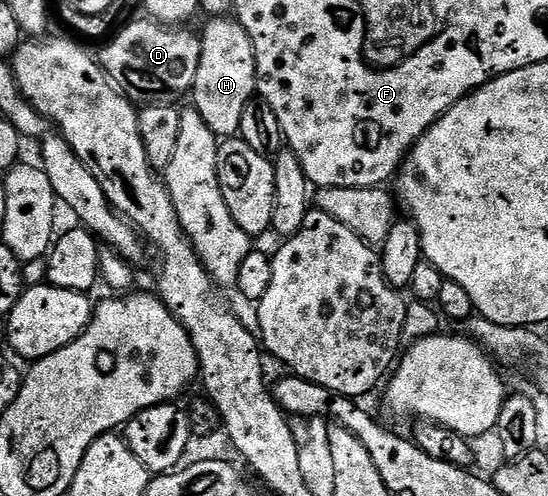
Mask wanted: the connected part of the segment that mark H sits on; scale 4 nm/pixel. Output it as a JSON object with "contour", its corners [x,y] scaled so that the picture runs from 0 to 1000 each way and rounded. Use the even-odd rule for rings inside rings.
{"contour":[[[389,32],[380,38],[374,63],[365,63],[367,121],[363,145],[356,153],[356,169],[349,183],[350,212],[367,228],[370,242],[378,242],[378,258],[396,270],[398,280],[409,282],[440,268],[443,218],[462,204],[469,190],[469,123],[465,97],[458,89],[458,73],[440,54],[438,44],[425,32]]]}

